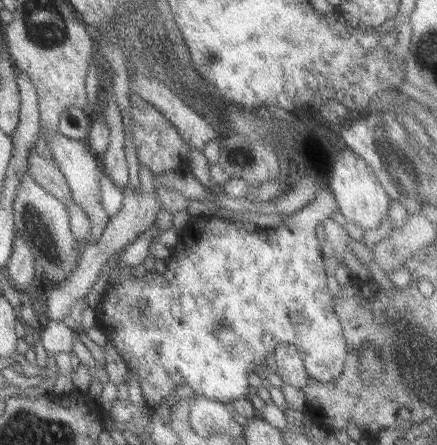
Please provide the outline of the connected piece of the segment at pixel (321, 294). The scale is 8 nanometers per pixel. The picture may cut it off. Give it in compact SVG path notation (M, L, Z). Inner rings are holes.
M325 186L321 187L314 200L306 206L285 216L282 223L276 228L259 228L252 233L248 233L242 224L238 222L231 223L225 218L214 217L213 215L204 215L202 212L192 215L185 224L178 230L175 243L170 247L171 255L166 260L166 271L163 274L156 271L147 272L142 278L136 278L132 275L131 268L122 268L119 270L119 278L115 282L106 286L102 295L102 300L93 310L95 327L104 333L109 343L119 354L122 360L126 362L129 372L134 372L138 378L144 403L148 408L156 408L163 404L170 392L174 392L178 387L188 387L195 395L203 396L207 400L230 405L234 400L244 399L248 392L247 374L254 372L256 365L266 366L266 357L272 356L273 349L280 345L289 345L294 348L308 368L312 378L332 380L336 378L344 366L344 354L346 356L345 339L341 332L341 325L337 314L333 310L333 302L327 288L325 270L323 269L323 256L321 255L316 239L316 225L325 223L330 219L333 212L336 212L336 201L334 196ZM142 301L146 304L146 312L138 314L137 302Z

